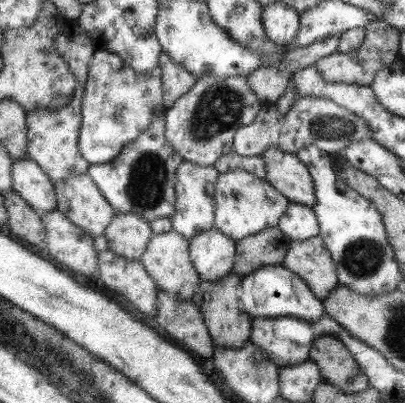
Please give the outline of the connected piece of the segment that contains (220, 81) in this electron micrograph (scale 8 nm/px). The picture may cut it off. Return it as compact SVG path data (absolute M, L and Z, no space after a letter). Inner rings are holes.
M202 76L194 86L173 102L165 112L167 143L186 162L215 166L215 162L233 150L236 131L250 124L264 104L249 89L247 76Z

